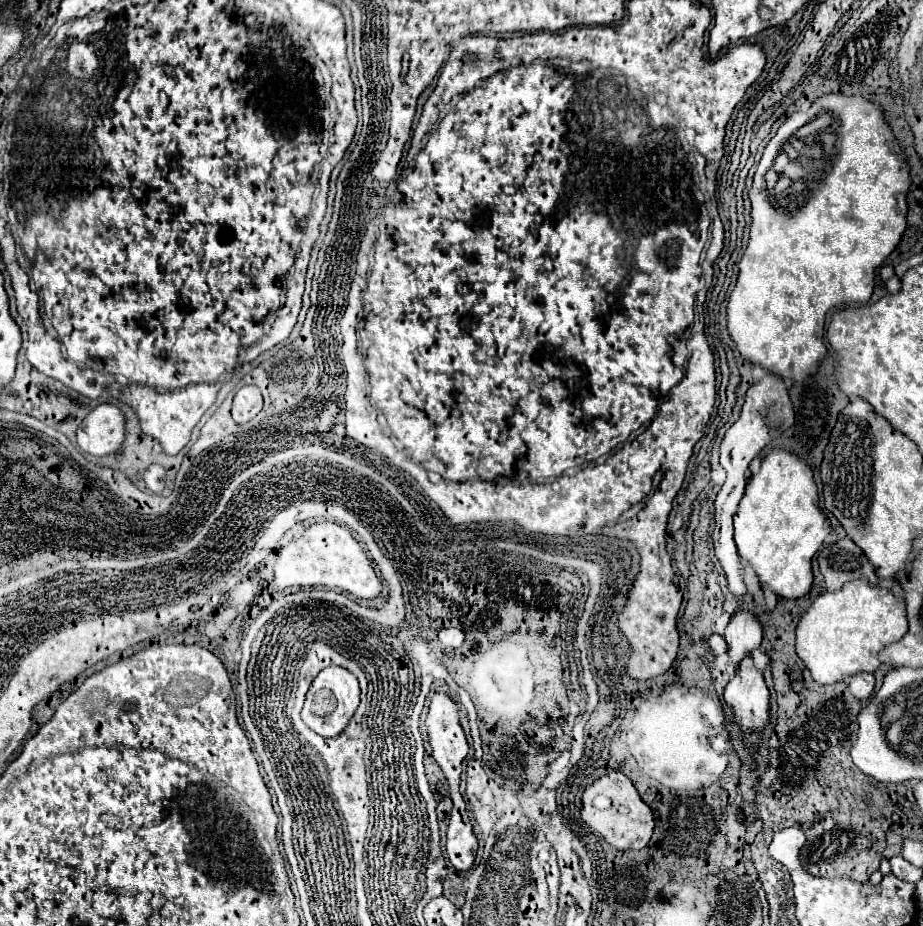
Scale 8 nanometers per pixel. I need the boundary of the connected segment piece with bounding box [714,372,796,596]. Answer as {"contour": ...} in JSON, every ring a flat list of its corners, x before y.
{"contour":[[768,372,760,382,752,384,746,392,746,402,742,406,742,414,740,418,732,424,732,428,726,432,722,444,720,444,720,464,724,466,728,478,726,484,722,486,722,490,716,496,716,526,714,526,714,546,716,546,716,556,724,566,726,578,728,578,728,588,736,594,736,596,744,596,748,590,742,582,740,576,740,568,738,568,738,550,732,538,732,516,744,496,744,488,746,488,746,470,750,466,750,462,754,460,754,456,760,454,760,450,764,446,768,446,772,442,772,438,776,438,780,432,784,432,786,428,790,428,794,424,794,408,788,396,788,390,784,386,784,380,774,374]]}

